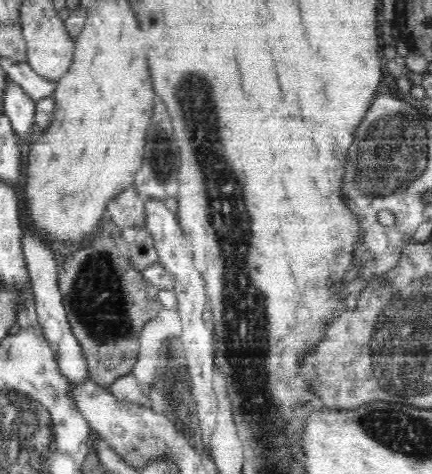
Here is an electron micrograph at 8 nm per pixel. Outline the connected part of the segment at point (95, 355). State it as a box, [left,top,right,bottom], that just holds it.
[58,235,163,389]

